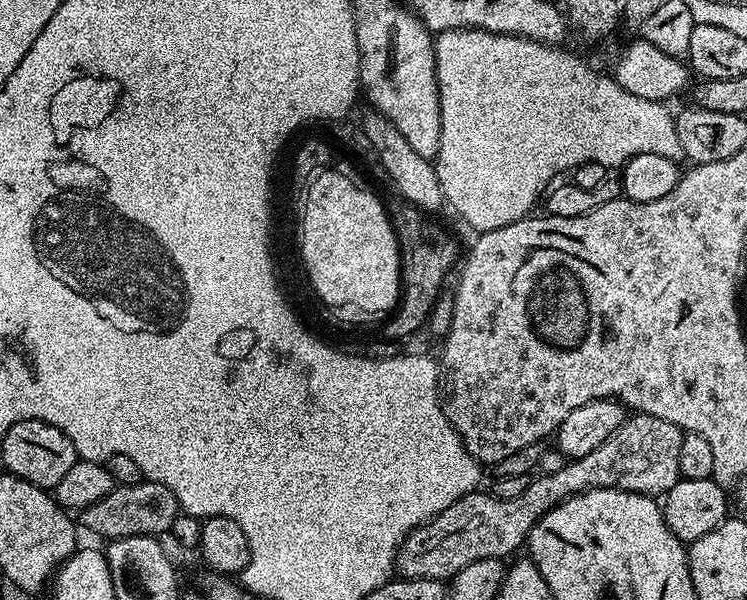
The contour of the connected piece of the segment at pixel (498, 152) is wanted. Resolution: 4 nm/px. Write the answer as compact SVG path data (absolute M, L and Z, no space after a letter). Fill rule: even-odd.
M455 28L449 32L439 33L435 37L434 47L436 50L436 81L438 82L438 94L440 95L440 117L442 118L442 130L440 131L440 149L435 158L436 173L438 174L438 182L442 186L444 191L444 199L446 201L447 207L453 208L470 227L476 228L477 233L489 232L490 230L498 230L499 228L505 228L510 226L514 222L525 219L533 211L532 208L536 204L536 199L543 197L545 195L546 189L557 179L555 178L559 172L564 172L567 170L573 170L584 163L596 162L601 163L602 166L608 170L614 170L614 168L619 169L625 164L630 158L634 158L638 154L662 154L662 158L670 158L671 160L679 161L681 157L684 156L684 151L682 150L682 142L678 142L678 130L676 129L676 118L675 115L670 111L668 113L669 105L667 103L661 102L659 100L647 100L646 98L638 98L638 94L630 94L630 90L626 90L615 78L611 75L599 76L590 65L584 60L579 60L576 56L571 56L568 52L563 52L565 49L560 46L553 47L550 44L539 44L537 40L527 40L521 36L503 36L497 32L484 32L480 28Z

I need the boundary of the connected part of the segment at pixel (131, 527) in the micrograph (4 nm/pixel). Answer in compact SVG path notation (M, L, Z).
M141 479L139 484L121 484L113 487L98 502L79 509L78 524L81 529L104 536L105 541L131 536L155 536L171 533L174 518L181 515L178 498L166 486L153 480Z

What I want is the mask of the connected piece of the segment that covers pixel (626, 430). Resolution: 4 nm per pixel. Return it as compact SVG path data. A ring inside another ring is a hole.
M632 414L604 444L585 457L564 462L557 472L531 481L513 500L501 500L484 490L458 498L454 506L442 510L433 520L410 532L396 551L395 571L405 580L451 581L470 562L482 558L504 560L528 539L530 530L563 500L590 492L593 488L615 488L618 492L637 492L653 498L670 490L682 478L678 470L678 453L684 432L674 422L643 414Z

